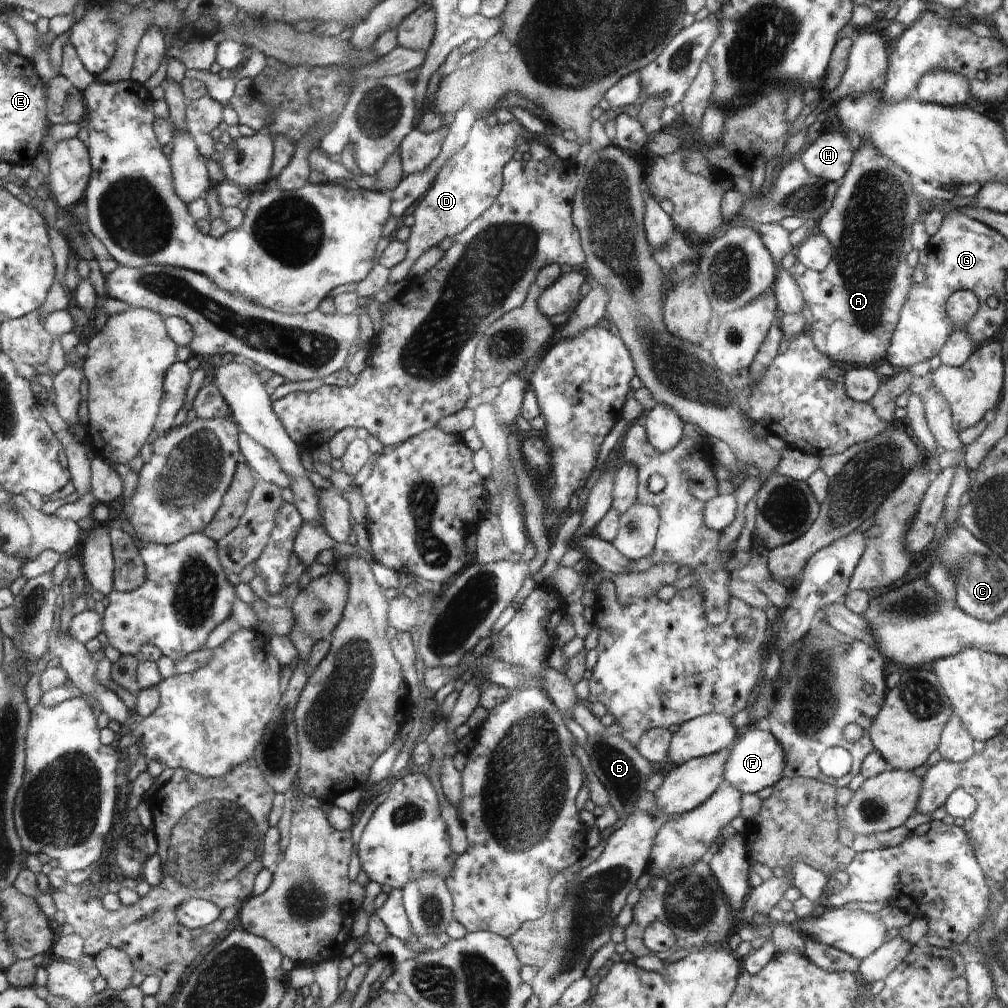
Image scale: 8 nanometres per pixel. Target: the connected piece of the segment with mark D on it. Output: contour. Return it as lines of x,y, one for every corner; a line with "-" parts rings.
486,114
476,119
466,144
442,165
434,184
419,200
420,203
413,212
414,224
409,239
405,242
408,245
406,258
390,269
389,282
409,279
410,268
426,250
438,246
446,236
453,237
462,233
472,221
476,221
495,204
502,190
502,169
512,159
523,130
519,121
490,126

